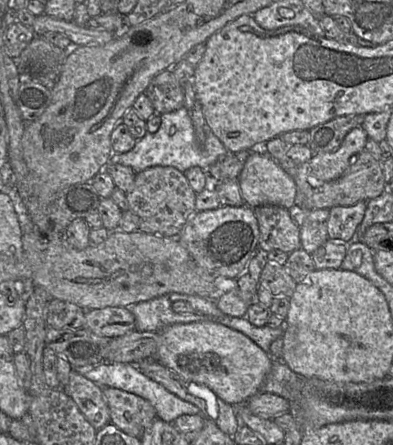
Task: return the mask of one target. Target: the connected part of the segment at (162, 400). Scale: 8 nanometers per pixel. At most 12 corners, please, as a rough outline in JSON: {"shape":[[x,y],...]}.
{"shape":[[103,361],[79,372],[101,387],[147,400],[174,424],[198,407],[147,377],[135,364]]}

